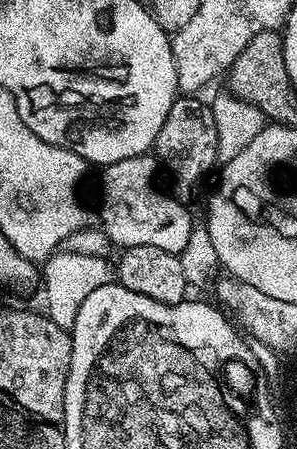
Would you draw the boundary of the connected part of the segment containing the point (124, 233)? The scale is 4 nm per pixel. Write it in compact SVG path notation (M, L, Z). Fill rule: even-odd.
M151 153L106 164L104 171L107 172L103 175L103 208L99 211L103 218L103 231L119 249L152 246L180 253L189 242L193 220L177 200L162 195L155 188L155 167L157 159Z

